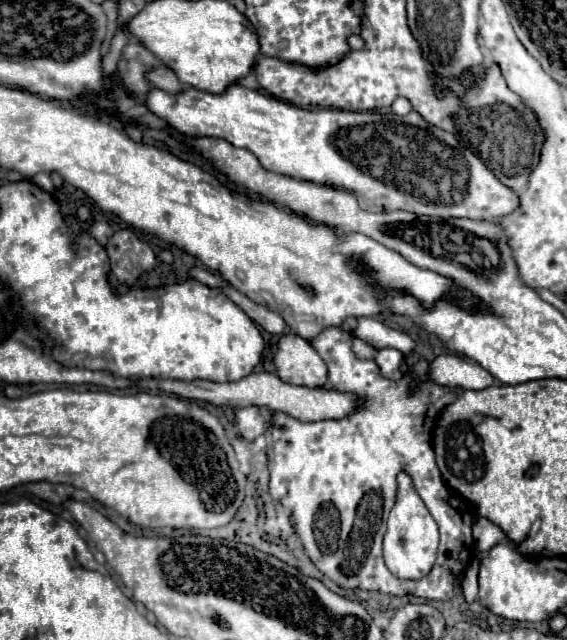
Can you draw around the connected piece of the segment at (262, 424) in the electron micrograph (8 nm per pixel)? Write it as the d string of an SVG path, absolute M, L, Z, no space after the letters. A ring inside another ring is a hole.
M239 408L235 410L235 424L243 440L255 440L257 436L265 434L267 422L259 408Z

